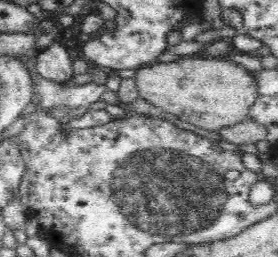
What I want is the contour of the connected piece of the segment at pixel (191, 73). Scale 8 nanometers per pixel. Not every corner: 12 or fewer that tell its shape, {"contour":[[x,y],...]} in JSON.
{"contour":[[223,58],[155,62],[145,101],[203,130],[251,120],[254,73]]}

